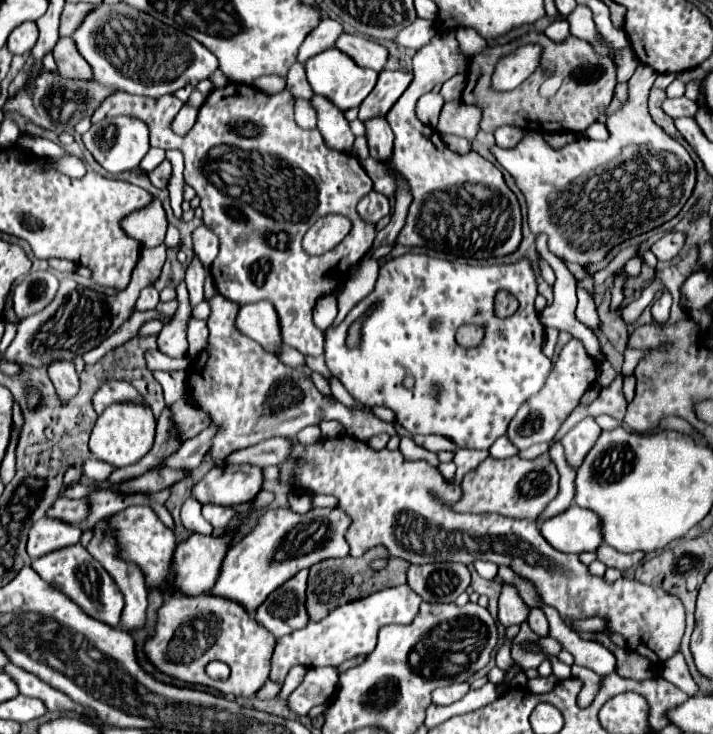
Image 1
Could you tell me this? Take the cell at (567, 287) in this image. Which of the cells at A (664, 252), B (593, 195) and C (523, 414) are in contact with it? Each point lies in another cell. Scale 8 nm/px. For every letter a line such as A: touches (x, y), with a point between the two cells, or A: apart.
A: apart
B: touches (549, 248)
C: touches (585, 350)

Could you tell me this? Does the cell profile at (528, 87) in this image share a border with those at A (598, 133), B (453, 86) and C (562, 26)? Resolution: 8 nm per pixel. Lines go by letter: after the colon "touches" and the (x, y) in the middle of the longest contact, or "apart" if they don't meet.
A: touches (588, 127)
B: touches (465, 85)
C: touches (553, 40)

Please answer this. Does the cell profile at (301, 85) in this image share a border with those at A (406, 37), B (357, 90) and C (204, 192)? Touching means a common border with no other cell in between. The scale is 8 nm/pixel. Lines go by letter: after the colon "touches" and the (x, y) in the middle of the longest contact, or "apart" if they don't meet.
A: apart
B: touches (307, 80)
C: touches (289, 92)

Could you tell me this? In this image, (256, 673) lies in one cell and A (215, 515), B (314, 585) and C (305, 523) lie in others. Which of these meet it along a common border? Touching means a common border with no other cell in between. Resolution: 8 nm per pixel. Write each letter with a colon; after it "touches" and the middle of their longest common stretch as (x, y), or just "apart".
A: apart
B: apart
C: touches (231, 601)

